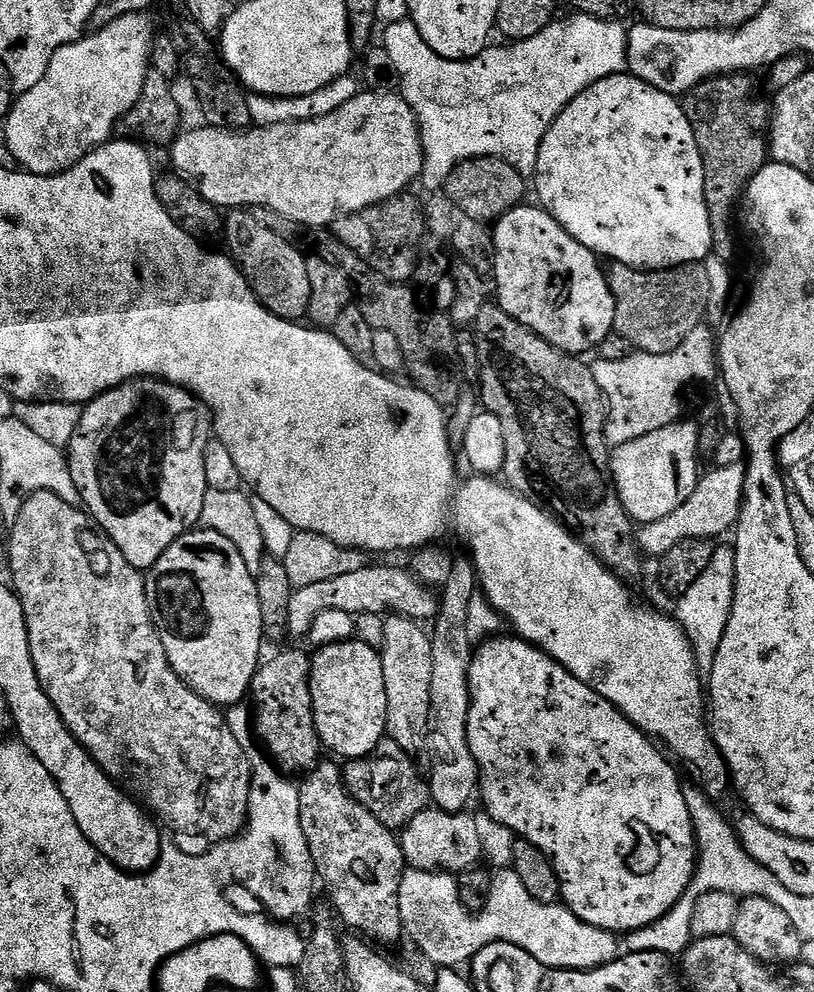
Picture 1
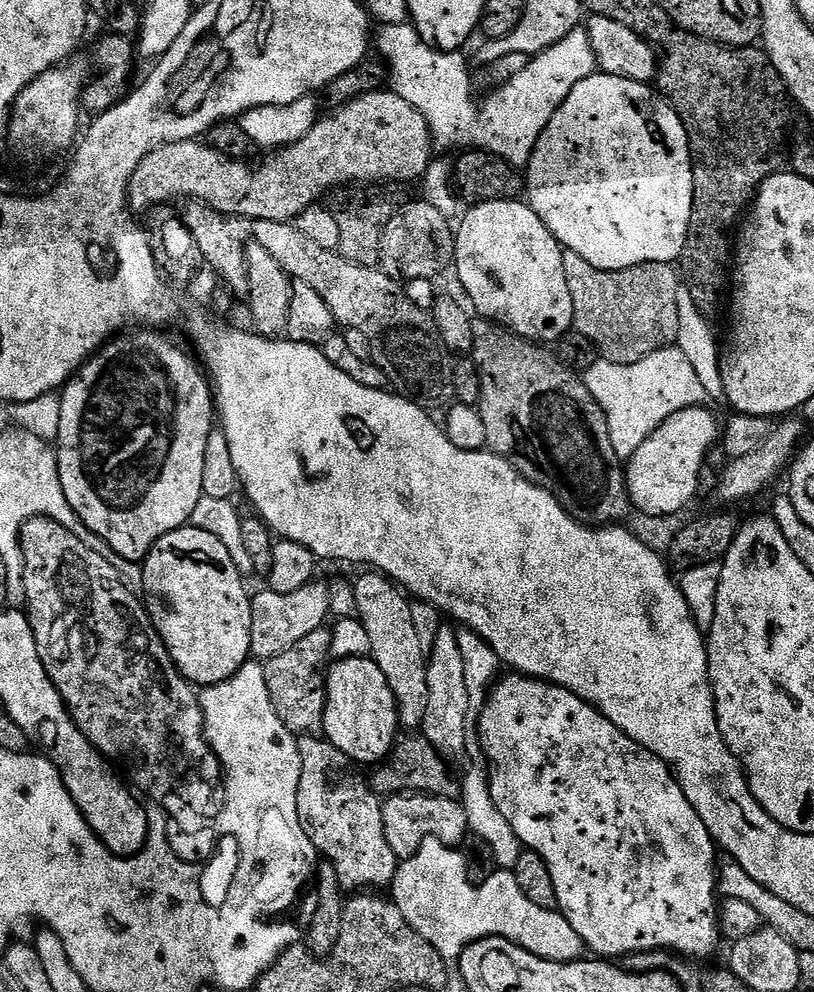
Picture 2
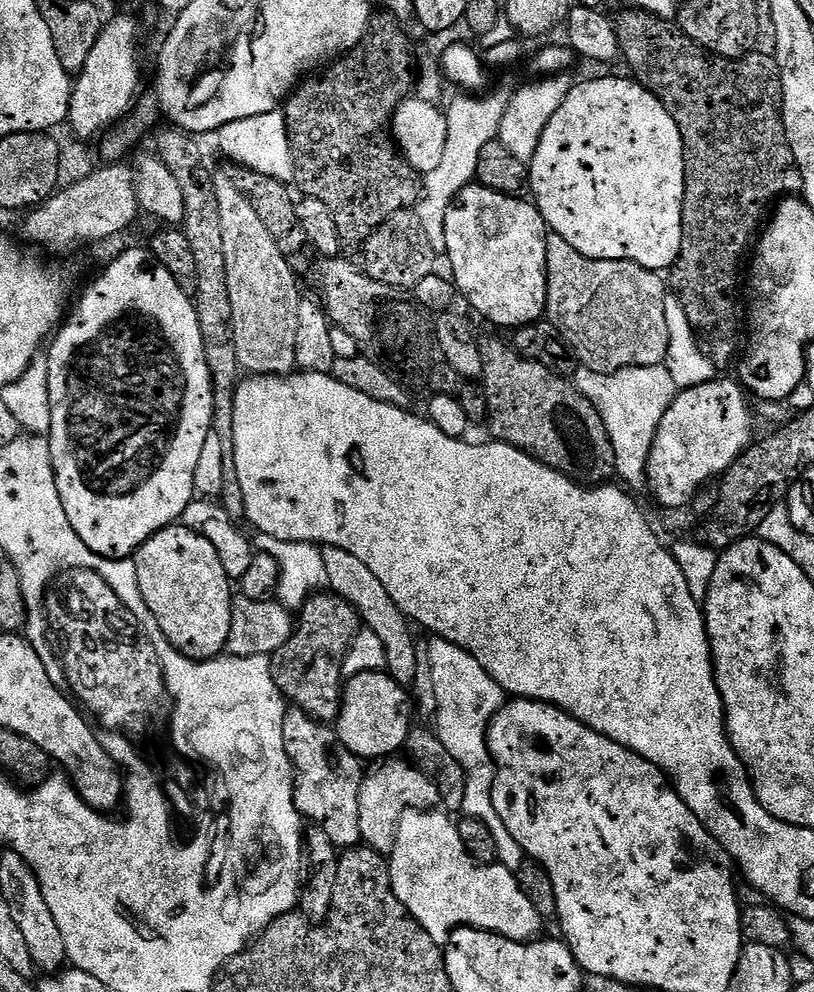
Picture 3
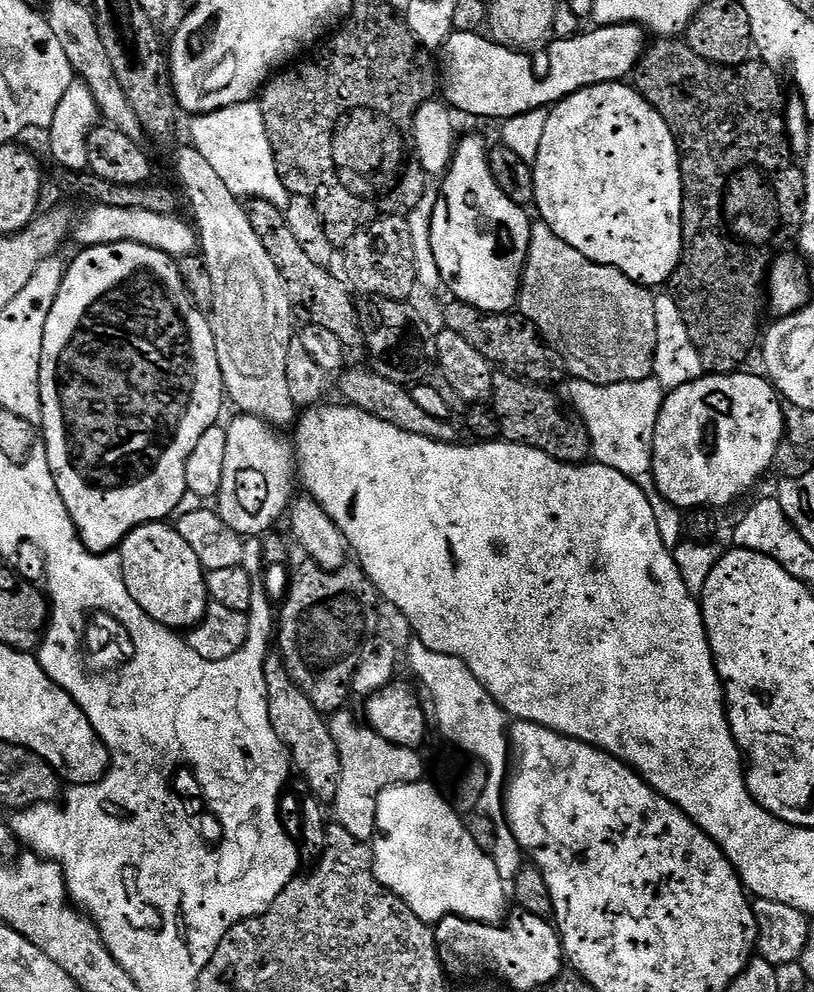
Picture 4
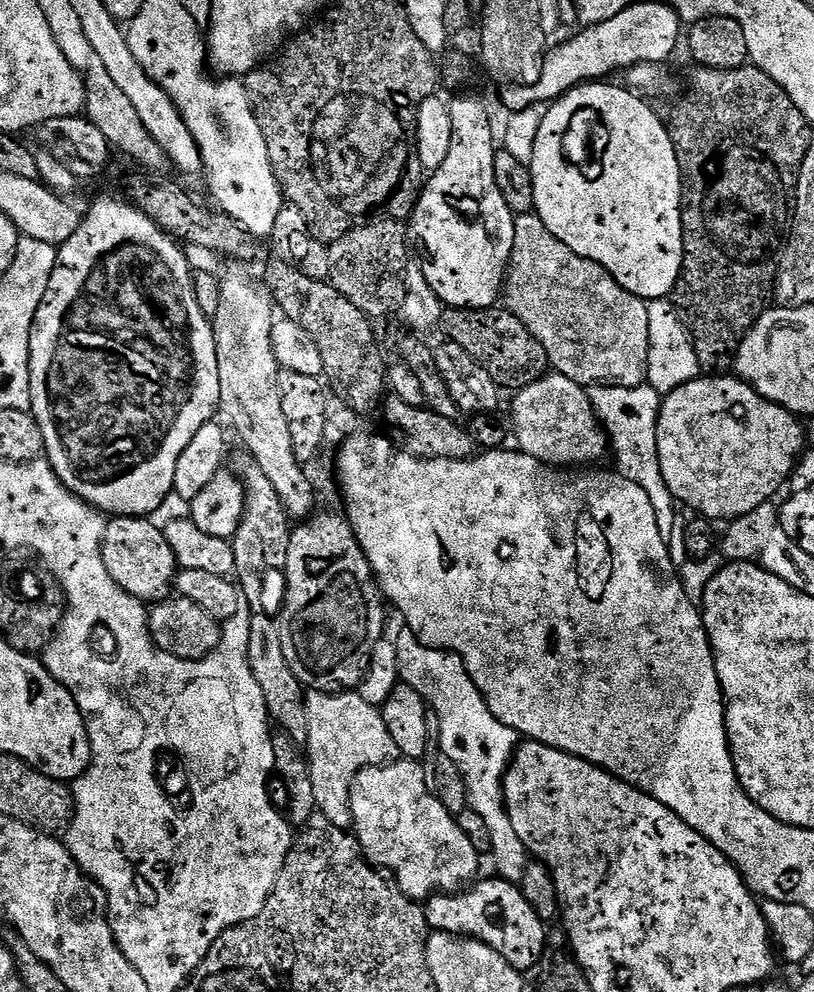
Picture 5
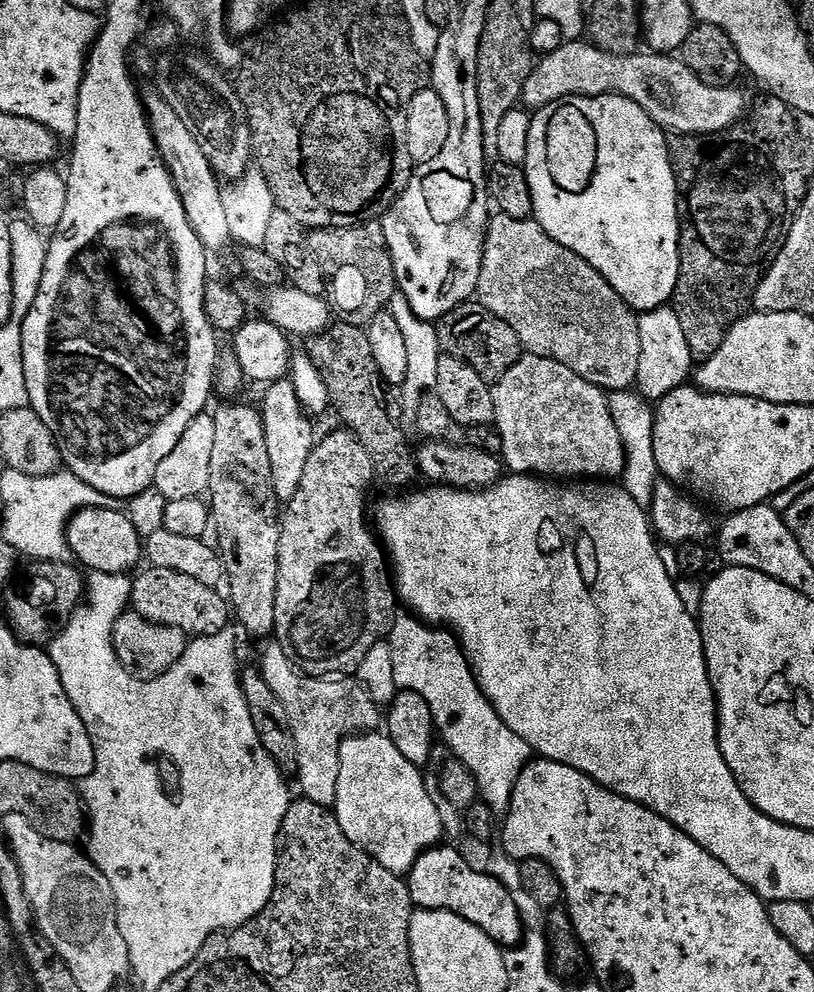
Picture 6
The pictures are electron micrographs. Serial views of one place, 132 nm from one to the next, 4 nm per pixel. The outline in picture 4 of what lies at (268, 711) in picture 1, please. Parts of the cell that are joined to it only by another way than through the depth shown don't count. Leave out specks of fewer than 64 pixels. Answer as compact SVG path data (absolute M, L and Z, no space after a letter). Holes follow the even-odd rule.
M304 562L304 565L297 570L292 576L292 585L288 588L288 597L284 600L284 609L279 609L278 612L278 644L280 640L280 648L278 648L278 655L284 659L284 665L288 671L288 677L297 684L297 686L304 691L306 698L310 698L310 702L320 711L321 714L335 714L345 707L344 704L350 700L350 693L352 690L352 679L354 678L354 670L358 666L358 658L362 646L366 643L369 636L377 631L376 623L380 620L380 604L382 605L382 597L377 592L374 585L370 582L370 578L364 573L364 569L360 567L359 563L349 562L344 567L328 572L325 568L320 568L317 564L311 562Z

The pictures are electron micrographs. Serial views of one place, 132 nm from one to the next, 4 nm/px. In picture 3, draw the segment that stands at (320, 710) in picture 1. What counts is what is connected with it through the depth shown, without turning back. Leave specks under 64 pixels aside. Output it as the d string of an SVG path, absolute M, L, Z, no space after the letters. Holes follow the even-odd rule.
M387 671L347 677L342 684L340 715L334 721L336 737L361 761L380 762L403 749L414 727L414 701L409 689Z

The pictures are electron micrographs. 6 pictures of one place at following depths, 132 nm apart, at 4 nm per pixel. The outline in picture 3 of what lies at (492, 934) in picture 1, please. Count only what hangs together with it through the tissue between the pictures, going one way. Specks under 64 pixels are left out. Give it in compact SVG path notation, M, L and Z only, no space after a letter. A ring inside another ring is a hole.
M409 810L401 814L392 850L387 857L388 877L398 902L406 906L422 930L426 930L426 934L430 934L430 938L441 946L448 943L454 928L481 928L484 932L496 932L499 936L525 942L537 939L541 935L542 917L534 906L530 906L530 898L522 894L515 871L498 862L478 864L471 860L466 846L462 846L462 838L456 829L457 821L447 815L451 816L444 810Z

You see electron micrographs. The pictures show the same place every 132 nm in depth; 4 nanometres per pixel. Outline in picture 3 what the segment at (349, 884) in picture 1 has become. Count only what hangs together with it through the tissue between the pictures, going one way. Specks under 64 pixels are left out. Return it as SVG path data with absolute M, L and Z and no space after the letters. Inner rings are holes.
M292 706L285 711L282 737L294 773L292 797L296 810L305 821L321 828L335 842L337 849L347 850L361 843L358 826L358 798L366 772L359 756L354 755L336 737L327 723L311 720L302 709Z

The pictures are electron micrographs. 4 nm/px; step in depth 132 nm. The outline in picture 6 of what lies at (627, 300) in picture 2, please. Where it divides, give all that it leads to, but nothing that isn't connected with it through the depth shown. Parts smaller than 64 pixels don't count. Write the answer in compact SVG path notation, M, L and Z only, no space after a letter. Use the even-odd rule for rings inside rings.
M503 214L491 217L484 250L478 303L502 318L502 322L514 326L514 334L518 334L521 345L531 355L562 362L562 366L570 366L570 370L586 378L586 382L605 390L628 390L637 383L645 333L637 313L590 262L554 242L535 219L519 220Z

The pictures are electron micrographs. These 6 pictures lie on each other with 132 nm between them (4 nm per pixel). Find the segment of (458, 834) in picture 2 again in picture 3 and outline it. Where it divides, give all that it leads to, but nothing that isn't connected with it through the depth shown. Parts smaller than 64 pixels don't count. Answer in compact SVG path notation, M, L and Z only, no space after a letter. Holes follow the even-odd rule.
M388 758L377 763L373 772L365 775L360 786L360 797L358 798L358 826L360 827L360 839L367 847L373 848L381 854L391 853L392 840L396 837L396 824L400 821L402 813L409 810L432 810L441 803L438 786L426 774L419 772L407 759Z

